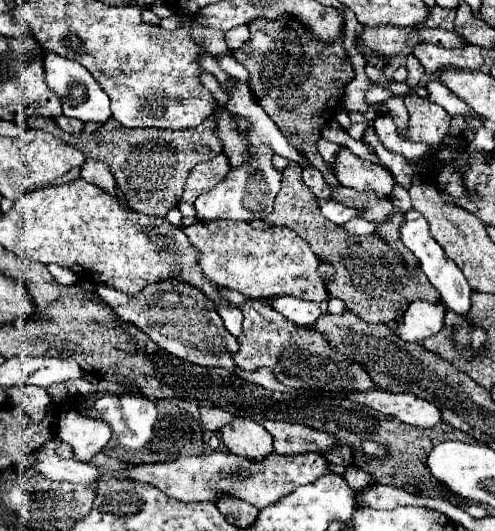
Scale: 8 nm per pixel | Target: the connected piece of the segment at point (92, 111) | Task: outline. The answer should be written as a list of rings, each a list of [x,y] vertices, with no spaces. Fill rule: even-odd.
[[[47,52],[45,54],[45,80],[51,86],[51,90],[59,94],[65,116],[77,118],[81,122],[97,122],[97,124],[105,124],[111,118],[109,96],[101,90],[101,86],[91,78],[91,74],[79,62]]]

